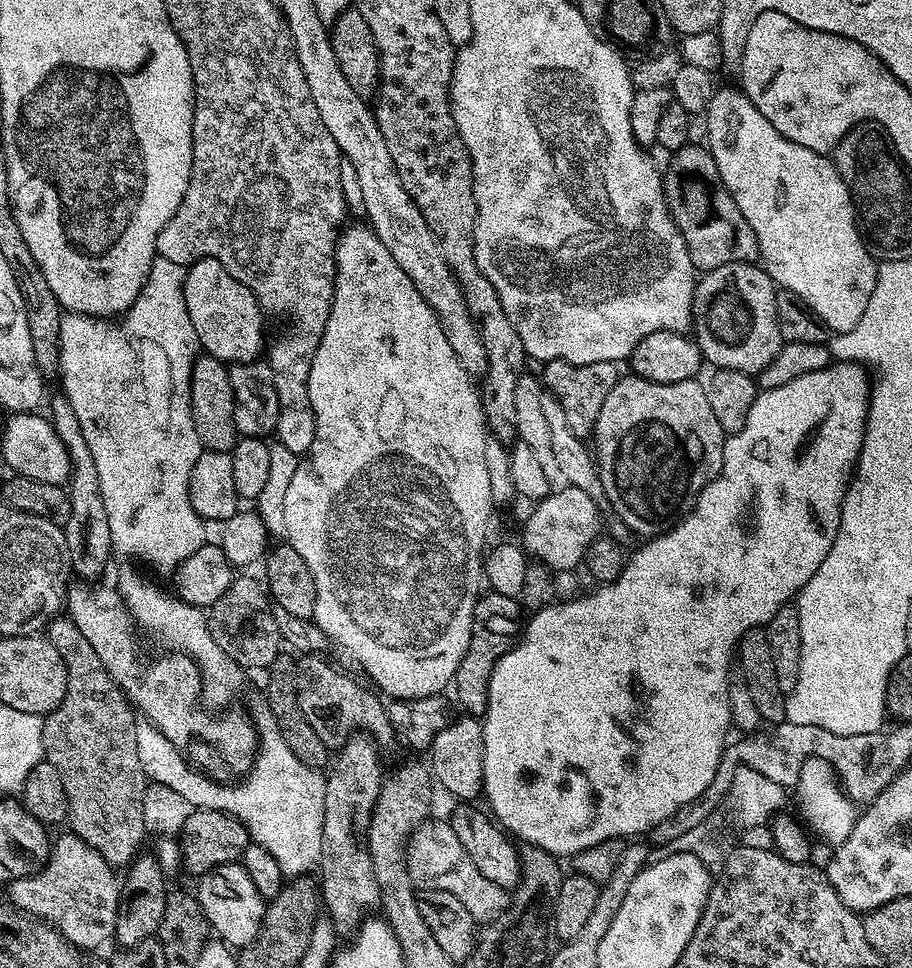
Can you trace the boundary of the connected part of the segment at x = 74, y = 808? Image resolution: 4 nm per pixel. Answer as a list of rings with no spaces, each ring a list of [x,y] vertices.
[[[61,614],[46,625],[48,641],[62,654],[66,666],[66,694],[53,712],[42,720],[43,759],[55,764],[58,774],[62,774],[62,786],[68,799],[68,818],[70,831],[93,847],[113,866],[128,866],[137,855],[136,847],[146,836],[143,822],[143,792],[146,777],[142,763],[138,760],[137,739],[135,738],[137,713],[124,694],[124,689],[102,666],[102,658],[94,654],[94,646],[86,642],[82,630],[74,626],[67,615]]]

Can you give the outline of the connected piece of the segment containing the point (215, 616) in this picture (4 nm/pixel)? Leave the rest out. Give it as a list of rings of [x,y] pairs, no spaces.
[[[248,574],[237,575],[226,592],[207,609],[210,634],[216,647],[221,648],[241,669],[268,670],[282,650],[280,627],[265,585],[259,579],[256,581],[254,577],[244,575]]]

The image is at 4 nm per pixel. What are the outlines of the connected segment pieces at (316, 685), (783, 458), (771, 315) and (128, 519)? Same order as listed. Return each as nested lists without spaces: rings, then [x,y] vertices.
[[[320,654],[301,655],[295,661],[295,674],[298,704],[306,716],[306,721],[318,732],[325,746],[330,750],[339,750],[357,730],[363,730],[376,738],[381,738],[380,736],[386,735],[387,732],[389,734],[385,701],[375,691],[367,692],[358,681],[351,680],[346,673],[331,668],[323,658]]]
[[[833,362],[827,368],[802,374],[802,378],[794,378],[794,382],[786,382],[786,386],[763,389],[757,395],[754,406],[750,406],[750,418],[746,418],[746,426],[731,433],[724,441],[724,465],[720,475],[700,491],[692,511],[675,528],[663,536],[641,543],[644,545],[633,556],[631,553],[622,574],[613,584],[597,587],[597,592],[589,596],[580,596],[565,604],[555,602],[540,612],[531,613],[518,643],[501,658],[490,678],[488,711],[482,717],[482,796],[488,799],[487,807],[501,829],[507,830],[513,837],[521,836],[531,847],[546,850],[551,856],[571,858],[590,846],[598,846],[598,842],[636,838],[639,832],[648,834],[680,807],[698,799],[710,786],[726,747],[728,728],[732,724],[728,674],[733,671],[741,636],[749,628],[764,628],[770,618],[778,614],[778,610],[795,601],[806,582],[814,578],[818,566],[822,566],[826,554],[830,554],[830,546],[834,546],[840,525],[840,508],[844,505],[848,481],[856,471],[856,460],[860,457],[868,418],[870,380],[864,377],[864,371],[855,362]]]
[[[755,263],[727,264],[703,273],[696,281],[696,292],[692,296],[692,319],[694,339],[700,347],[700,355],[712,363],[713,369],[742,370],[759,374],[778,354],[782,347],[778,322],[776,321],[777,285],[772,283],[763,267]]]
[[[157,256],[150,266],[150,274],[138,294],[138,298],[123,313],[120,325],[113,332],[104,332],[105,321],[94,316],[81,316],[79,312],[68,312],[61,318],[60,330],[60,365],[58,379],[64,383],[63,395],[68,397],[70,406],[74,406],[74,414],[78,414],[78,426],[82,426],[82,438],[86,438],[86,446],[90,446],[90,454],[94,458],[94,466],[98,470],[98,486],[102,486],[102,506],[106,510],[106,518],[110,522],[112,545],[117,553],[124,556],[137,556],[156,568],[175,570],[180,563],[194,554],[206,543],[204,536],[205,521],[202,520],[191,505],[191,494],[188,483],[191,482],[191,471],[199,458],[202,445],[194,430],[192,403],[190,402],[190,382],[192,381],[192,363],[198,355],[198,345],[194,326],[190,326],[190,314],[186,310],[184,297],[185,265],[170,262],[170,258]]]

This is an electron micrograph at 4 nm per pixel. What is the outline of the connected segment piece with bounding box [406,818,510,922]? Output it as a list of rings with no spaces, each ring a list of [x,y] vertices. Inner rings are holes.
[[[429,818],[417,824],[412,832],[406,855],[408,873],[417,885],[446,890],[446,894],[454,894],[454,898],[458,898],[458,902],[462,902],[462,906],[470,910],[473,920],[483,922],[507,910],[508,900],[510,904],[509,893],[479,872],[470,854],[466,854],[462,842],[458,842],[458,834],[454,834],[452,825],[447,819]]]

